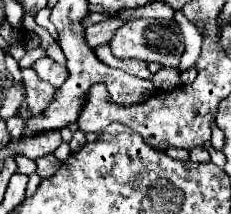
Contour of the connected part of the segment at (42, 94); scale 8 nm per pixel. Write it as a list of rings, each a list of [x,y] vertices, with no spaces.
[[[25,68],[25,70],[21,70],[21,74],[23,74],[25,92],[27,92],[27,104],[33,114],[41,114],[51,104],[51,100],[55,96],[55,88],[47,82],[39,80],[35,76],[33,68]]]

